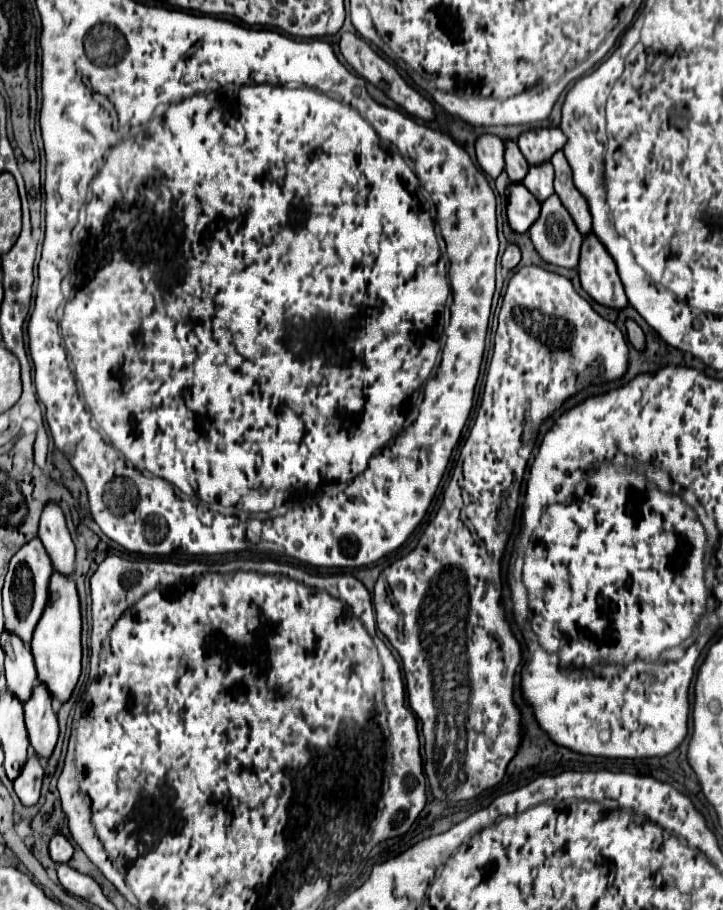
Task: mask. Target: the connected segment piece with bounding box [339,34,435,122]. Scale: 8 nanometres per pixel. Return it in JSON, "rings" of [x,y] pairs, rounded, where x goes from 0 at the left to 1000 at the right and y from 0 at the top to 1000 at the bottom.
{"rings":[[[474,37],[469,51],[472,51],[474,64],[485,70],[485,75],[488,75],[497,84],[502,84],[505,88],[510,88],[516,95],[521,95],[530,103],[535,103],[535,105],[538,105],[549,116],[555,116],[563,125],[568,125],[568,127],[574,127],[574,130],[582,130],[582,132],[588,132],[588,134],[602,132],[602,123],[599,123],[596,112],[588,110],[574,97],[566,97],[566,92],[552,84],[552,79],[549,79],[538,68],[533,68],[502,42],[497,42],[494,37]]]}

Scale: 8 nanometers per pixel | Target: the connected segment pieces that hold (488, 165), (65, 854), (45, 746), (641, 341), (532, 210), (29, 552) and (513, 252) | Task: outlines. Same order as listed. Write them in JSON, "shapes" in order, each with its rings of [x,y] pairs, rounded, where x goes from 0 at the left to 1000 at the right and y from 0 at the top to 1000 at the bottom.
{"shapes":[[[[671,147],[657,158],[660,178],[671,191],[687,196],[698,187],[698,158],[682,147]]],[[[76,916],[76,919],[71,921],[68,934],[71,934],[73,947],[79,947],[79,949],[90,949],[90,947],[95,947],[98,941],[101,941],[101,930],[98,930],[98,925],[95,925],[90,919],[84,919],[84,916]]],[[[51,749],[46,756],[46,765],[35,774],[35,798],[40,807],[40,815],[51,833],[68,833],[79,818],[82,798],[79,787],[71,778],[71,763],[59,752]]],[[[867,352],[867,371],[878,385],[884,385],[884,387],[892,385],[892,367],[876,352]]],[[[704,202],[701,213],[701,242],[710,255],[729,255],[737,244],[746,240],[748,224],[734,215],[734,211],[723,202]]],[[[54,591],[37,596],[12,620],[12,629],[7,633],[4,644],[4,679],[7,679],[7,692],[18,695],[18,699],[26,699],[35,708],[43,708],[46,692],[65,666],[68,659],[68,635],[71,635],[71,615],[65,615],[65,607],[59,607],[59,598],[54,598]]],[[[704,268],[704,270],[698,273],[698,277],[696,277],[693,292],[696,292],[698,297],[710,297],[710,295],[718,290],[718,286],[721,286],[721,277],[718,277],[718,273],[715,273],[712,268]]]]}

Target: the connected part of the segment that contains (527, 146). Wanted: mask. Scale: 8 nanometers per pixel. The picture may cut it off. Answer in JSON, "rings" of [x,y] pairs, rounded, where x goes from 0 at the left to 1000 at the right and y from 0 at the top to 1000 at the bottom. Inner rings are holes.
{"rings":[[[740,141],[718,149],[715,160],[734,182],[762,176],[762,171],[781,160],[781,149],[773,141]]]}

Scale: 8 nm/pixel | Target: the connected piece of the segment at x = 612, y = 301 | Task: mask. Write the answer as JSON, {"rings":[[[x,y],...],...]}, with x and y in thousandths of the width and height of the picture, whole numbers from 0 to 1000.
{"rings":[[[823,257],[806,264],[801,284],[804,316],[831,336],[862,341],[870,336],[848,284],[837,277]]]}

